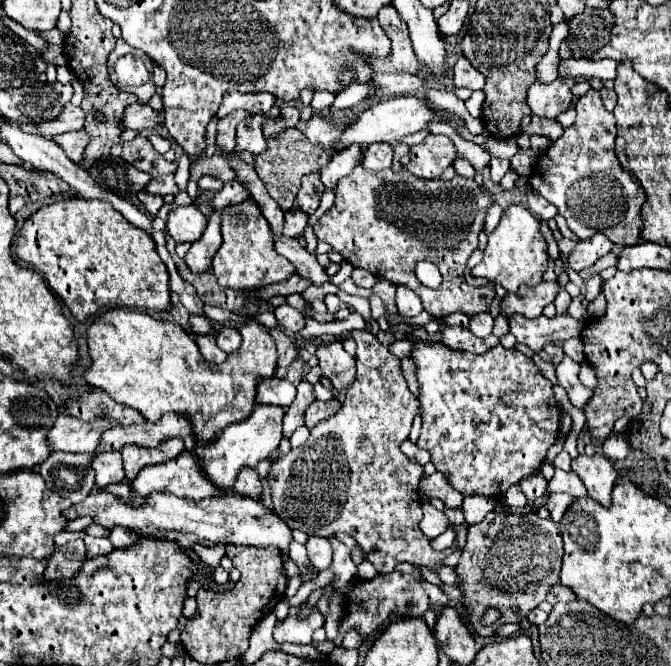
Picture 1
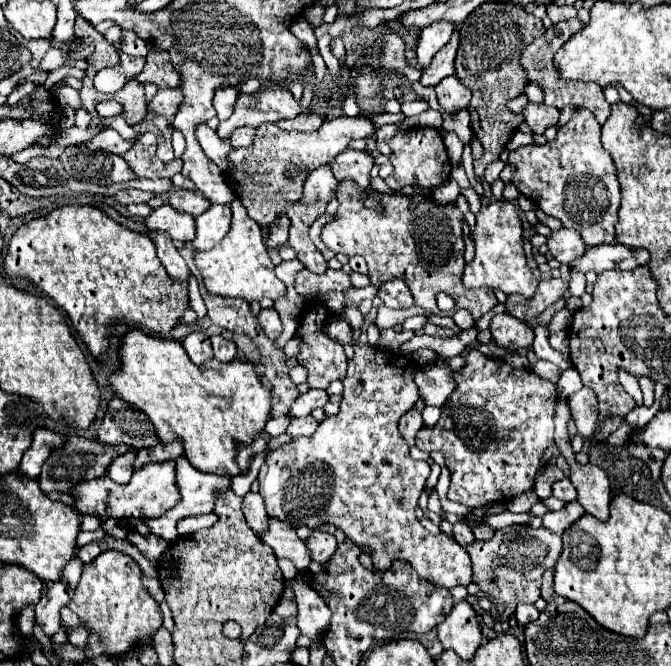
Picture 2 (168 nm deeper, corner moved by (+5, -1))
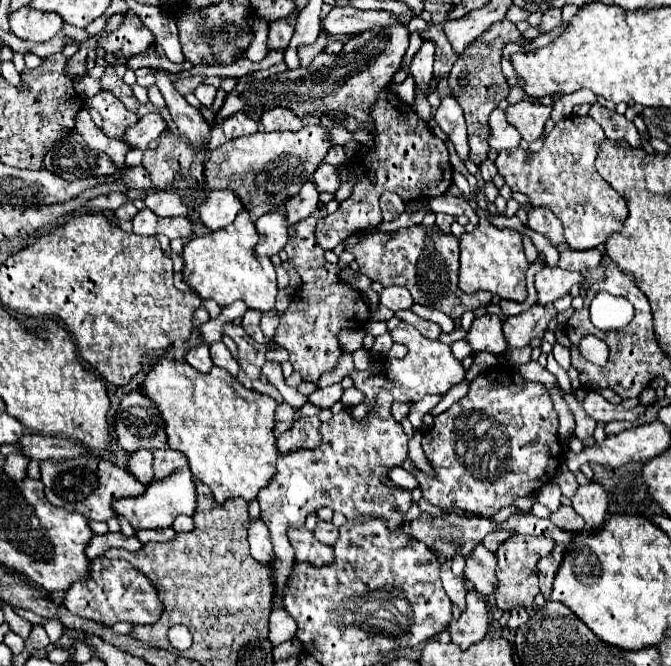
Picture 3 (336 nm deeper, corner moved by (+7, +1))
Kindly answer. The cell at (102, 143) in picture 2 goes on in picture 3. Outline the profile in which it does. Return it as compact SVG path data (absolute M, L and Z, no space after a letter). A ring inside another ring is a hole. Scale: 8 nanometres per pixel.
M145 113L137 125L131 125L125 133L125 143L133 149L147 149L147 143L157 139L167 129L165 119L159 113Z

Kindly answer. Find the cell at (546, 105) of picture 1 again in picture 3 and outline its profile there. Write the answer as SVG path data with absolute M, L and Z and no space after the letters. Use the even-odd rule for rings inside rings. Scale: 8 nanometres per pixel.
M529 101L511 105L505 111L509 125L513 125L521 133L521 139L525 139L525 143L533 143L541 137L549 115L551 115L551 105L533 105Z

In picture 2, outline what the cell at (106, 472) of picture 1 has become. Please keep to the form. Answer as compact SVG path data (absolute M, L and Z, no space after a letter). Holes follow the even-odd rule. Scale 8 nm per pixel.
M127 451L125 455L119 455L119 457L115 457L115 459L109 463L109 467L107 467L105 475L107 475L111 481L115 481L115 483L129 483L129 479L131 479L131 473L133 473L133 469L131 469L131 463L133 463L135 455L137 455L137 453L133 453L133 451Z

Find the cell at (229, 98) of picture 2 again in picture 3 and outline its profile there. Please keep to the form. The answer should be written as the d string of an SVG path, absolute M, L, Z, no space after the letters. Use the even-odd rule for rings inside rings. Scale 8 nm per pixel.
M201 83L193 93L195 93L195 97L201 101L201 105L211 105L211 103L213 103L215 87L213 87L213 85L205 85L205 83Z

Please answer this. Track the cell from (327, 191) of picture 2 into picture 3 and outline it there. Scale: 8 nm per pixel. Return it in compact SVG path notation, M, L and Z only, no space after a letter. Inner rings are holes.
M307 181L299 195L289 197L289 201L285 201L285 211L287 211L287 223L295 225L303 219L307 219L313 211L317 211L317 201L319 201L319 193L317 189L313 189L313 183Z

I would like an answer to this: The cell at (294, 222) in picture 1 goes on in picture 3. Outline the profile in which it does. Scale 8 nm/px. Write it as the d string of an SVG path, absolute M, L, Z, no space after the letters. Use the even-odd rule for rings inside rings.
M271 211L271 213L265 213L257 219L257 231L259 231L259 243L255 245L255 253L257 255L265 255L265 257L271 257L271 255L277 255L289 235L287 235L287 221L285 221L285 215L279 213L279 211Z

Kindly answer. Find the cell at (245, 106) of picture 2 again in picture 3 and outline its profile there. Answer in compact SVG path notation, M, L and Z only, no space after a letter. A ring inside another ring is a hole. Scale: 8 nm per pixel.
M395 23L383 29L371 29L367 33L351 37L345 43L343 53L319 53L309 67L299 67L293 71L271 75L267 79L237 83L235 89L227 95L221 113L217 113L217 121L223 121L225 117L231 117L237 111L243 111L257 119L265 109L281 105L295 111L299 117L307 113L329 111L353 115L359 127L367 131L369 125L373 125L373 121L369 121L369 117L363 111L367 109L367 105L371 105L373 99L377 99L377 93L389 85L395 71L399 71L401 59L409 47L409 35L411 33L403 23Z

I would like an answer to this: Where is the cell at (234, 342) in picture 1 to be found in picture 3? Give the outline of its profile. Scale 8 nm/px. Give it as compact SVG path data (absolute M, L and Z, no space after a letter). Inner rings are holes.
M213 343L211 347L209 347L209 351L211 351L211 359L213 359L213 363L217 365L217 367L221 367L221 369L225 369L229 375L237 375L237 371L239 371L239 365L237 365L237 361L233 359L233 355L229 353L229 349L225 347L225 343Z

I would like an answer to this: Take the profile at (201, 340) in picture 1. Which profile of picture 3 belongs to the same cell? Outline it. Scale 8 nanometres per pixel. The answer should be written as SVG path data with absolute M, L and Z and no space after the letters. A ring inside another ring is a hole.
M199 345L197 349L189 349L187 353L187 363L197 369L199 373L209 373L211 367L213 367L213 361L209 357L209 347L205 345Z

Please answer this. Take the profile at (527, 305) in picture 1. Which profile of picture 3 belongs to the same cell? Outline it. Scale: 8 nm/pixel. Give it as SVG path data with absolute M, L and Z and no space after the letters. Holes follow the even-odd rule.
M543 267L537 273L535 287L539 293L539 303L551 303L567 295L573 285L583 285L587 279L579 271L567 271L559 267Z

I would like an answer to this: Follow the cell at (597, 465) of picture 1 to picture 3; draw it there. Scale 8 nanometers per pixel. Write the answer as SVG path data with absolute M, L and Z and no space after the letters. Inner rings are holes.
M589 483L579 487L573 501L573 509L585 519L589 529L597 529L605 523L607 517L607 495L599 483Z

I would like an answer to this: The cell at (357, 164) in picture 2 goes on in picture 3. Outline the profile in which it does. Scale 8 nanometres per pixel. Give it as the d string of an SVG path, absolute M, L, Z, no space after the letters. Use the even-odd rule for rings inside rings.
M321 163L317 171L313 173L313 183L319 193L335 193L339 189L339 179L337 179L337 167Z

